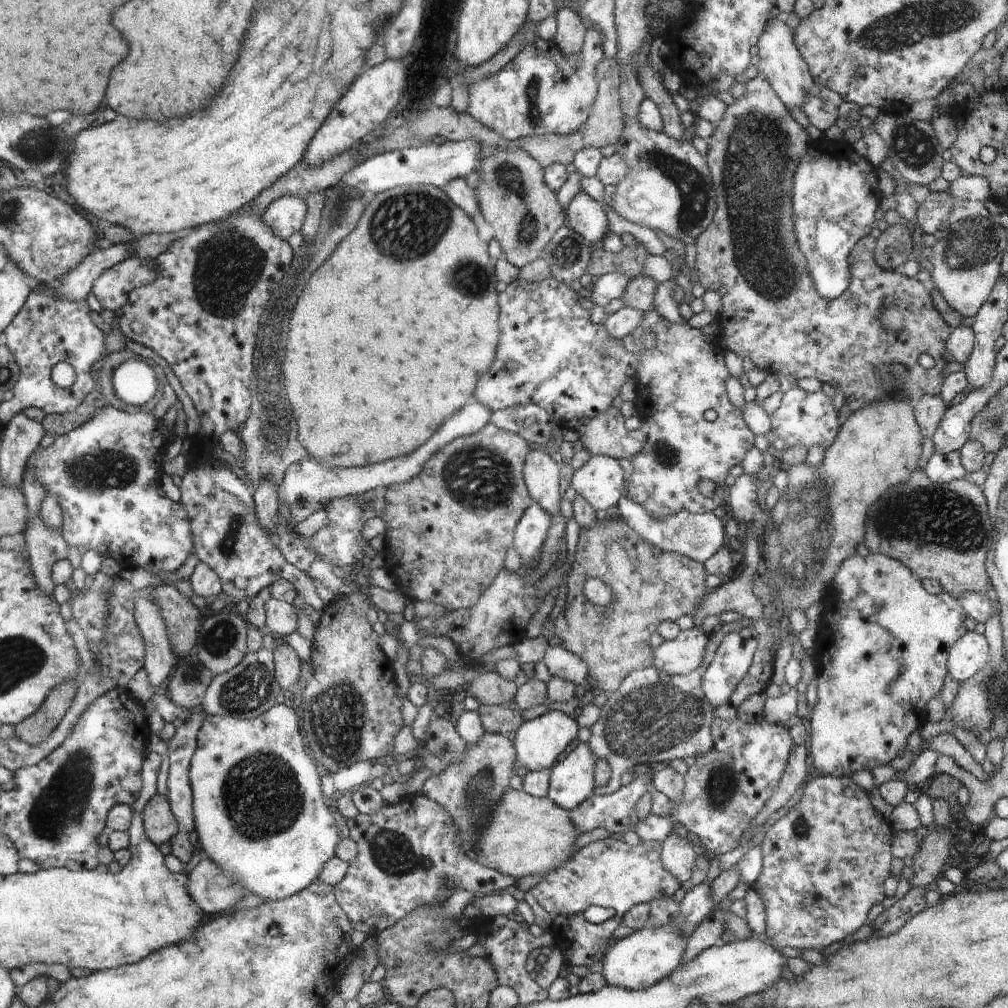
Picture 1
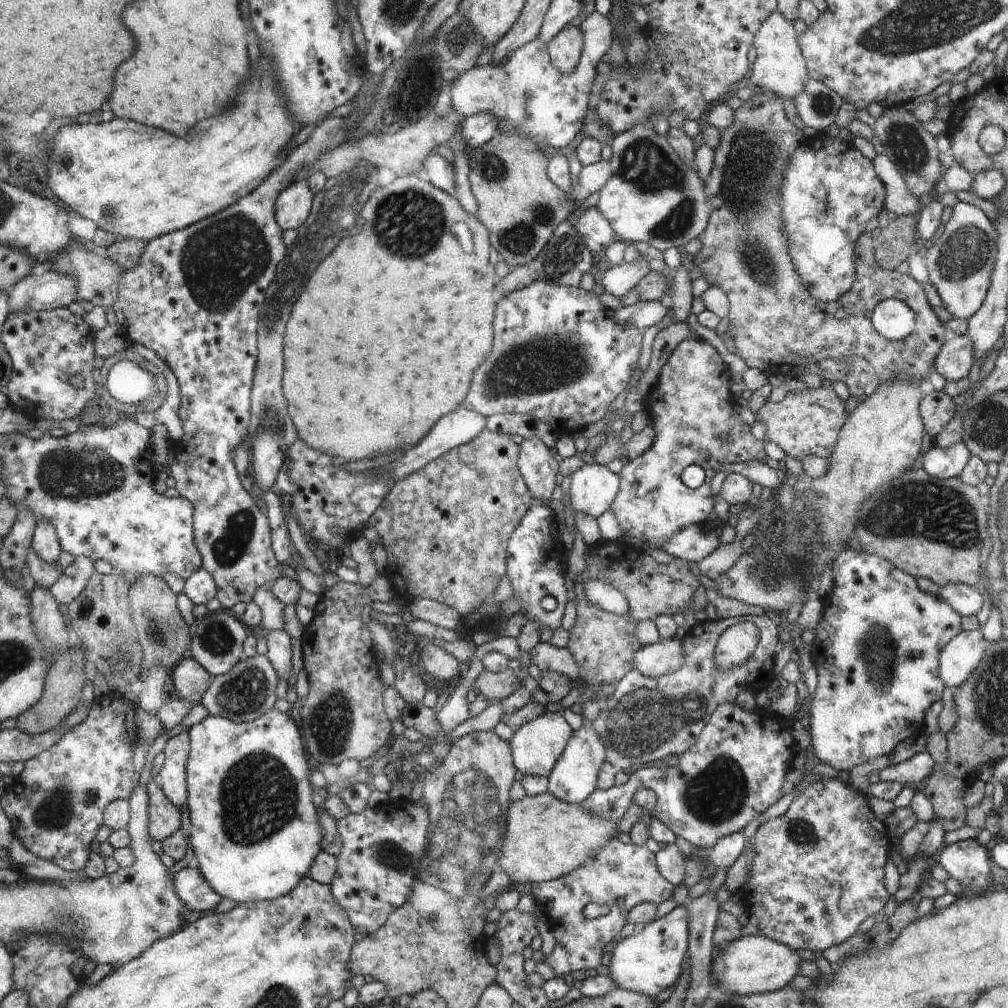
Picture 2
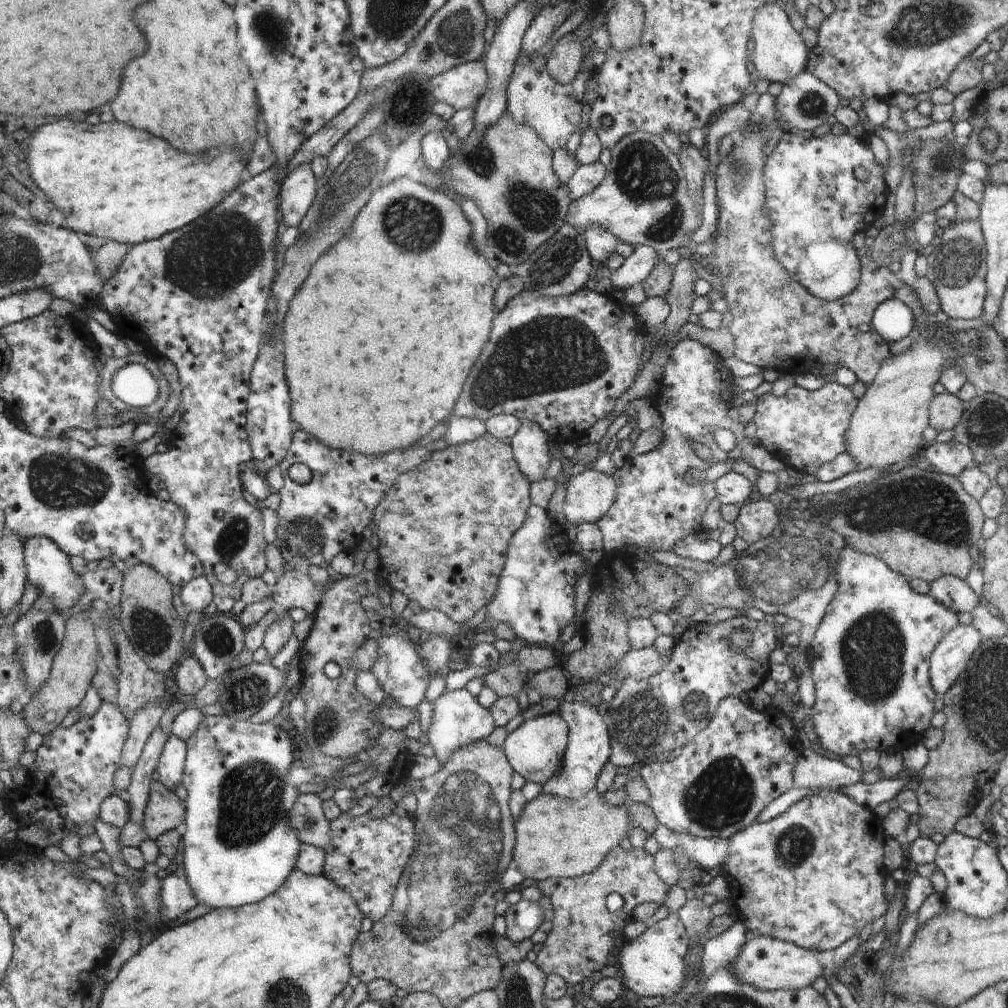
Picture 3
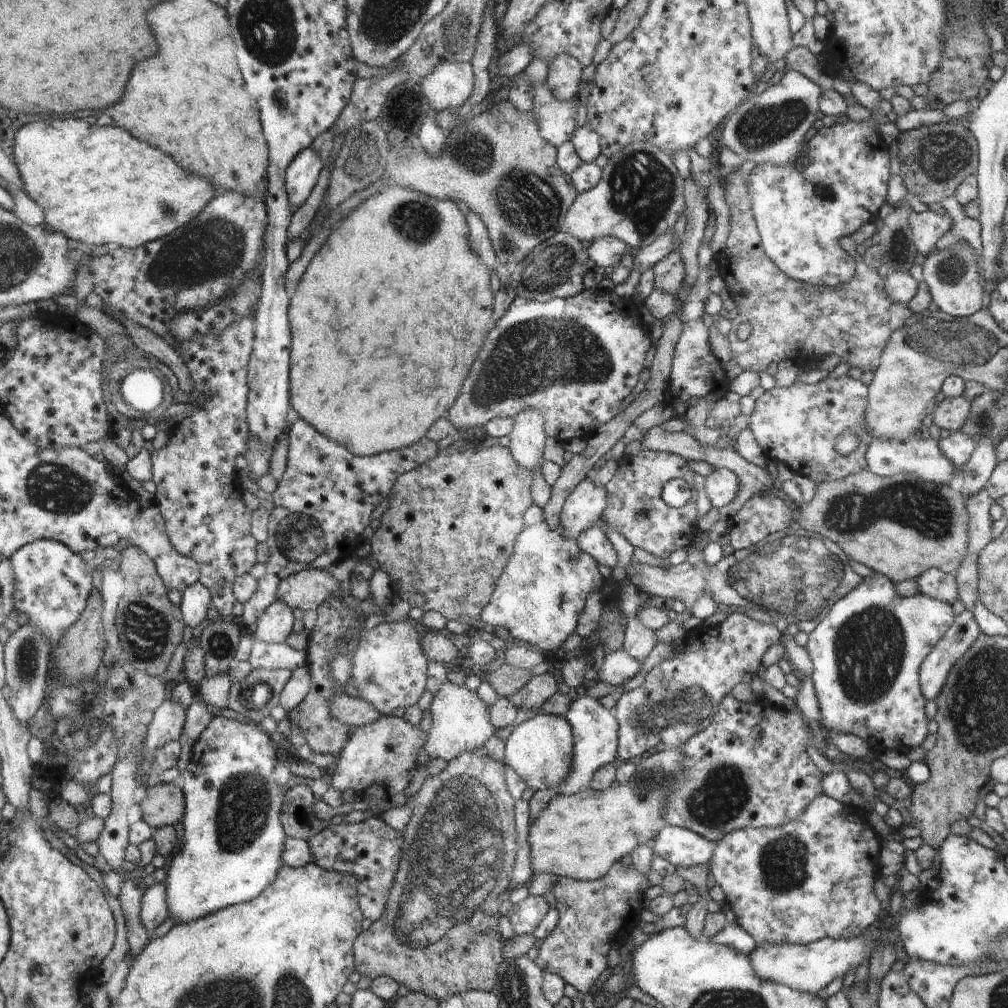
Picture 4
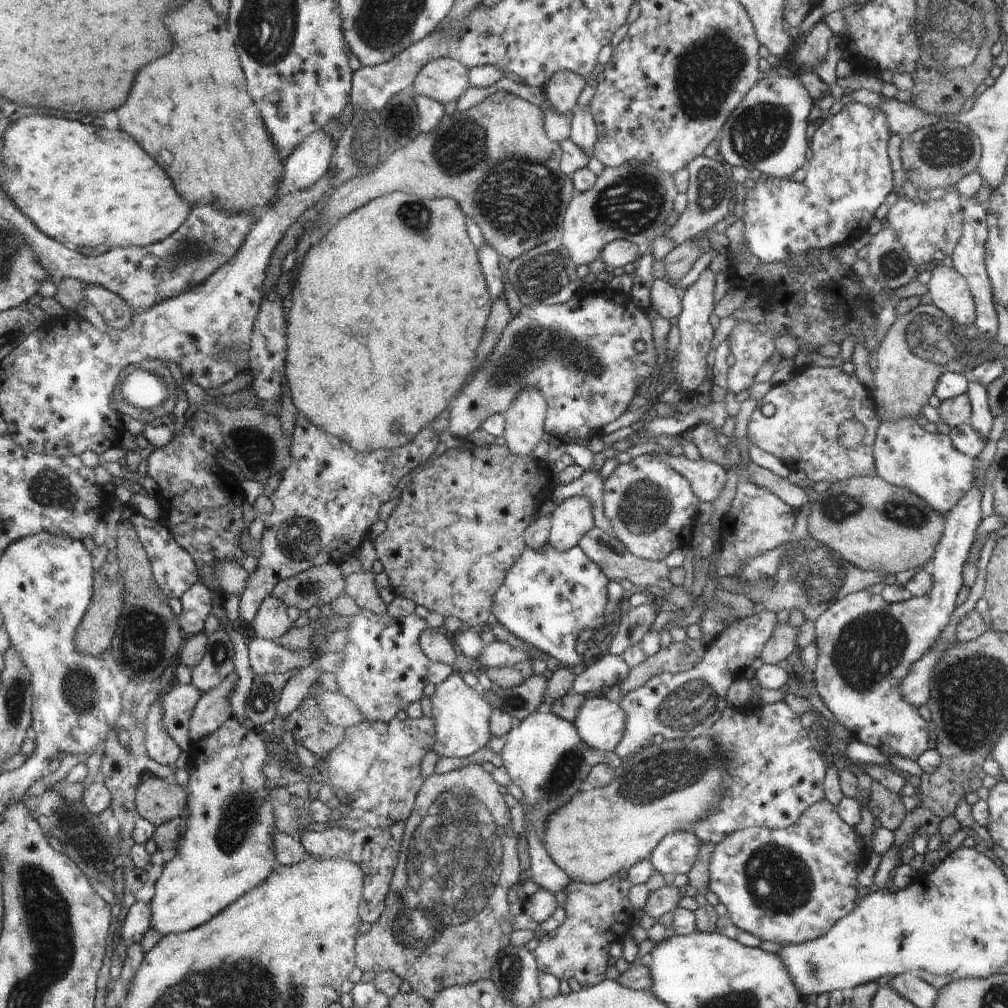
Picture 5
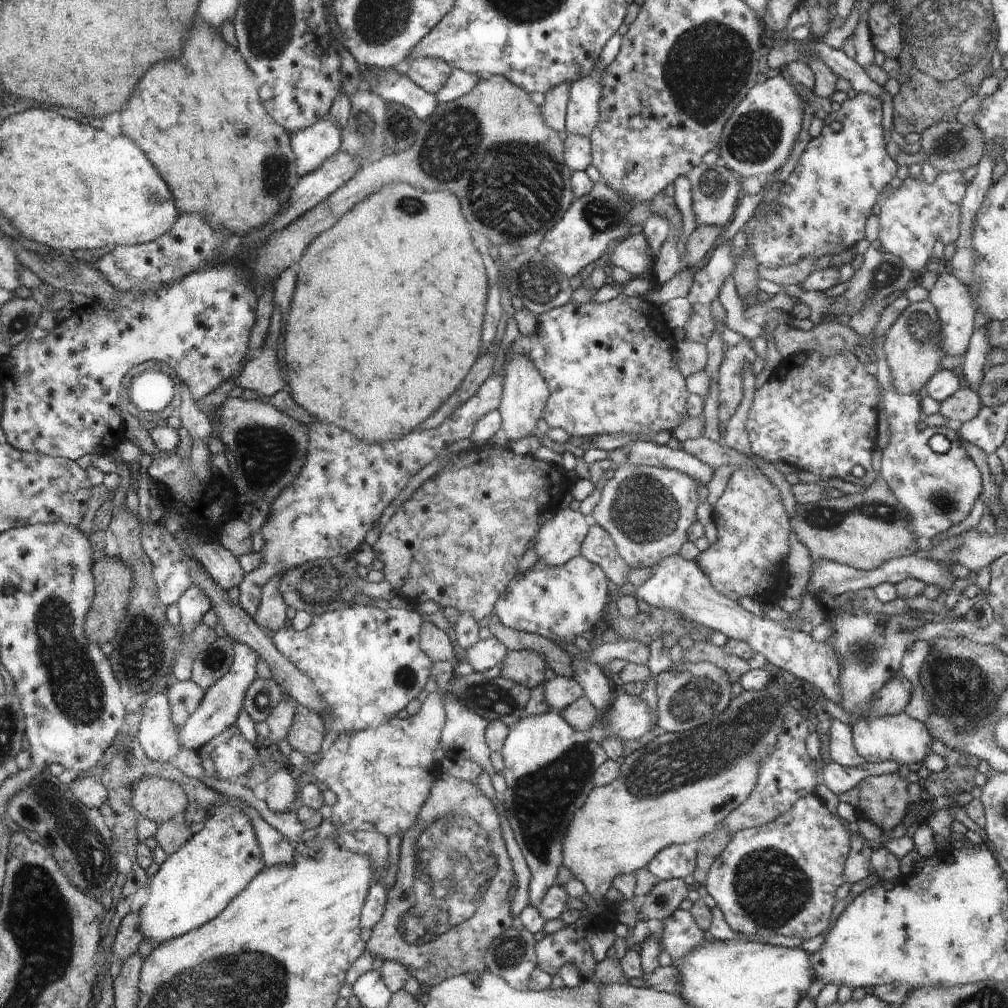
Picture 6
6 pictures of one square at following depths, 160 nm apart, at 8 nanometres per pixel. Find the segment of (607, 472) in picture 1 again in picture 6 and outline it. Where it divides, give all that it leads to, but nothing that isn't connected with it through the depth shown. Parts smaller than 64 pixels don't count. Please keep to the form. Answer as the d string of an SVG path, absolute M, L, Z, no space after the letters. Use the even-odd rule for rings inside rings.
M558 508L542 526L532 546L540 561L561 567L581 553L580 542L586 534L589 534L588 522L580 511Z

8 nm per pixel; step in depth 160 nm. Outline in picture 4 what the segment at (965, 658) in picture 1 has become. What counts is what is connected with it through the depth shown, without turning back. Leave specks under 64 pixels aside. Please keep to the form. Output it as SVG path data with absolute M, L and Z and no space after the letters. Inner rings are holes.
M963 611L956 622L946 631L942 642L929 652L921 664L921 691L928 699L936 698L944 680L956 661L974 644L981 630L972 611Z

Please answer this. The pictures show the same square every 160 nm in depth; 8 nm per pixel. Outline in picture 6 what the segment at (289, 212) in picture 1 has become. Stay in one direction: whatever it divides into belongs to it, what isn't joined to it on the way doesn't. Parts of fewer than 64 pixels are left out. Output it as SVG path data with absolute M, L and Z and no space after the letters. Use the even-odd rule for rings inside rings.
M325 117L322 121L291 135L299 176L316 171L339 152L341 130Z

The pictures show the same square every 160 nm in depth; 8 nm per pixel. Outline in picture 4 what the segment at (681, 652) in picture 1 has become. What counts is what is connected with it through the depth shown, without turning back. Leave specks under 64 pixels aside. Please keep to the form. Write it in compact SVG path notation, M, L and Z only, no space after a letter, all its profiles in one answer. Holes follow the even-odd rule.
M623 648L606 654L601 668L598 668L600 682L607 682L621 687L636 675L642 662L631 657Z

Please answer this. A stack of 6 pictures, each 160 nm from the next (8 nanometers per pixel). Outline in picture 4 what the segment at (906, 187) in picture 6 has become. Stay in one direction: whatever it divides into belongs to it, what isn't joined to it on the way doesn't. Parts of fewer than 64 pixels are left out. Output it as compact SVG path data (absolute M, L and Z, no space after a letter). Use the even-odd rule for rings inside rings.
M930 211L911 212L908 217L913 232L913 241L918 252L918 259L928 256L934 250L936 242L953 226L953 220L948 214Z

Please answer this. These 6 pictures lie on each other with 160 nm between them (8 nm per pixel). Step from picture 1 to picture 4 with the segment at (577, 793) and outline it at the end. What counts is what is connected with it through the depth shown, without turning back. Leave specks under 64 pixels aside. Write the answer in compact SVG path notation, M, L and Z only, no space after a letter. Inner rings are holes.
M581 692L569 707L569 712L565 719L573 727L575 746L572 770L569 772L568 779L558 784L558 786L536 791L536 794L528 802L531 810L530 821L535 817L537 810L542 810L554 796L573 795L589 788L589 782L600 768L605 767L608 763L616 763L618 760L617 747L620 744L618 720L613 711L606 709L600 703L600 700Z

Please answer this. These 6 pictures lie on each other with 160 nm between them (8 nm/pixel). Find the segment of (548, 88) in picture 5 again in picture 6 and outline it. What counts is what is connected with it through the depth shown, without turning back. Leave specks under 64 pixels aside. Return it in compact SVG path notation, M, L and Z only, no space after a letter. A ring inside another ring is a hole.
M562 83L545 92L545 100L541 105L545 123L553 128L562 138L566 136L566 120L568 120L570 84Z

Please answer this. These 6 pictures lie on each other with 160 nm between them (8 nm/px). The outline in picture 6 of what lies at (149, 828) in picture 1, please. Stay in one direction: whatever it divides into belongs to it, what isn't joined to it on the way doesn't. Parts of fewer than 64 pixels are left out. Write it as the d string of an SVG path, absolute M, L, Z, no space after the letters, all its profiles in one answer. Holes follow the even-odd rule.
M162 777L141 780L132 790L136 813L159 825L186 810L186 794L176 781Z

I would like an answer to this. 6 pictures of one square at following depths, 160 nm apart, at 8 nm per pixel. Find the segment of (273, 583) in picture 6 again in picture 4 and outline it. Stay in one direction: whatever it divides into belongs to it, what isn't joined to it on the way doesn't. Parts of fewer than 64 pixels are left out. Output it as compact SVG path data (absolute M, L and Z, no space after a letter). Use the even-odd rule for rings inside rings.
M274 601L257 620L255 638L270 644L285 644L294 626L293 609Z

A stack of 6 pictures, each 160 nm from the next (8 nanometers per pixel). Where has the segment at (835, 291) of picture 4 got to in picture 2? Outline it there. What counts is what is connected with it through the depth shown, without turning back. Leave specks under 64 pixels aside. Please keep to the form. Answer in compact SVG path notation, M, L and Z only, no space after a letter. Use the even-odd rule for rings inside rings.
M763 92L759 95L754 95L752 98L744 101L742 105L734 111L733 123L722 130L721 141L718 148L715 148L714 166L710 171L708 176L708 181L705 182L705 193L707 196L707 203L712 206L712 212L709 214L709 222L705 231L700 236L700 241L702 243L702 249L694 256L694 264L700 268L702 271L700 274L707 280L710 286L715 286L721 288L728 297L729 300L729 319L730 323L730 333L734 338L737 354L740 358L747 364L748 367L756 367L762 370L776 370L776 375L778 372L790 372L792 370L792 376L796 376L796 372L800 372L800 368L804 368L802 372L818 374L822 379L827 378L831 381L842 380L846 383L846 386L850 389L851 396L858 399L860 402L864 400L867 396L870 396L882 382L887 382L894 375L894 368L896 368L896 362L902 364L902 362L910 362L912 366L914 364L922 364L922 368L928 364L930 360L930 372L935 371L937 356L941 352L941 348L944 346L944 332L946 332L946 327L944 322L937 316L936 310L929 303L928 294L925 292L924 285L919 283L906 272L905 269L897 269L894 271L887 271L880 267L874 260L874 246L875 240L872 239L870 234L866 236L861 236L856 242L856 282L853 284L852 290L846 295L842 295L840 299L834 302L825 303L821 300L815 299L807 289L807 286L802 282L801 276L795 269L794 263L792 262L790 256L790 244L787 234L785 233L785 223L783 220L783 214L780 214L780 196L778 196L778 190L776 188L766 188L768 180L772 178L772 174L776 174L780 180L784 178L785 169L787 168L786 158L780 150L790 150L795 151L799 144L806 143L802 137L802 131L795 127L790 122L790 112L786 112L786 100L783 96L778 96L776 94ZM884 299L905 299L906 302L914 310L915 314L915 325L911 330L911 333L902 341L889 341L883 336L880 336L876 329L871 323L871 314L874 307Z

